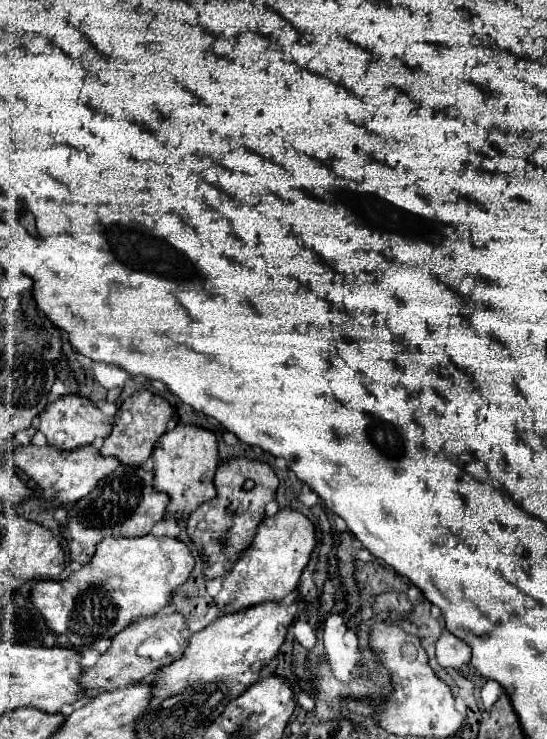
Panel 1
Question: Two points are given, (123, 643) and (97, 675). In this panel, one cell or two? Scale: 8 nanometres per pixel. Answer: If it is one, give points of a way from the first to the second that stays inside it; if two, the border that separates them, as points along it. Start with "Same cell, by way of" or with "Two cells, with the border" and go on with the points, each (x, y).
Same cell, by way of (116, 660)

